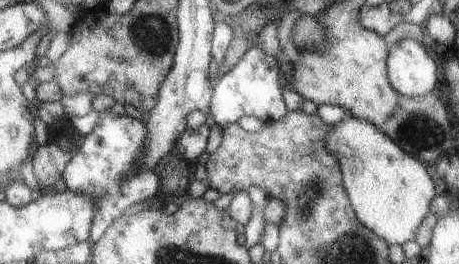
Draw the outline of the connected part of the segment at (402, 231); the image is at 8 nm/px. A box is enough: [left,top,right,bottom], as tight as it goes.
[323,116,440,246]

